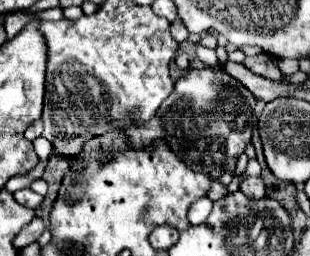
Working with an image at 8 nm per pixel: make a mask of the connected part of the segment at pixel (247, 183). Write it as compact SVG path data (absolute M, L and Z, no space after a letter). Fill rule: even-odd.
M248 176L248 178L240 184L240 190L242 190L250 200L260 200L260 198L266 196L262 178L254 178L254 176Z

